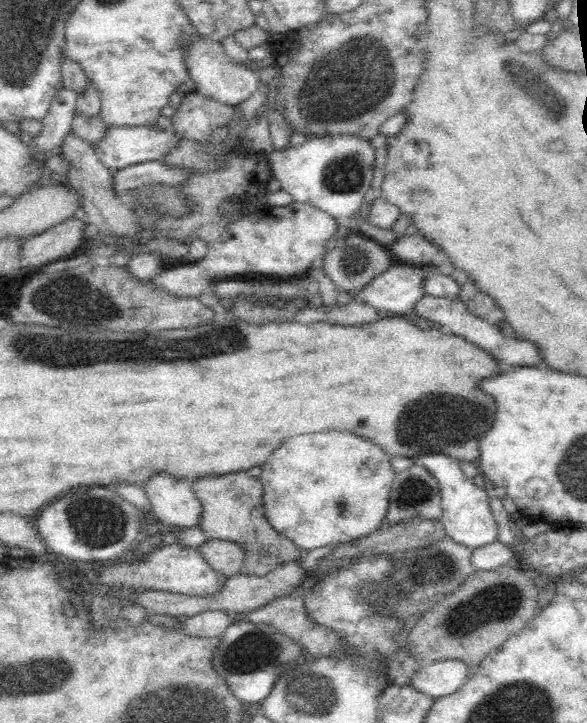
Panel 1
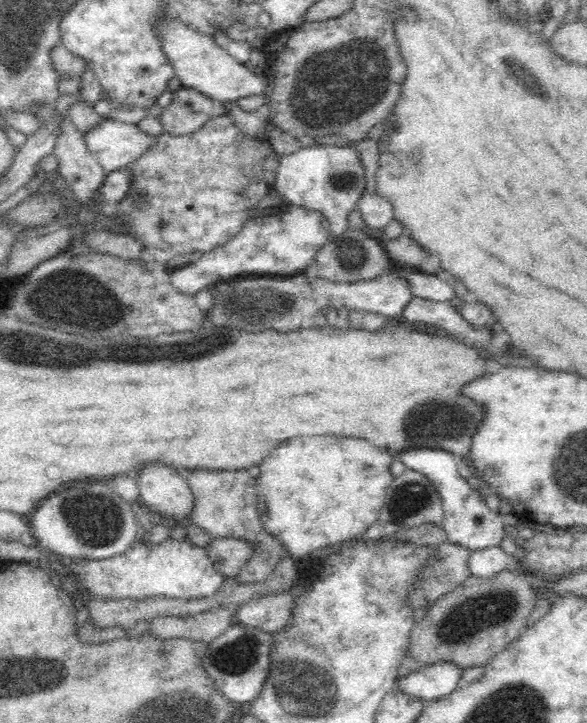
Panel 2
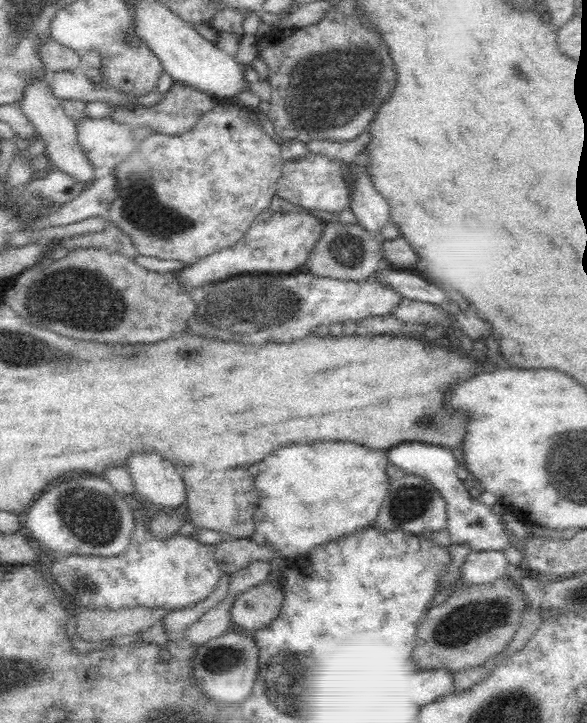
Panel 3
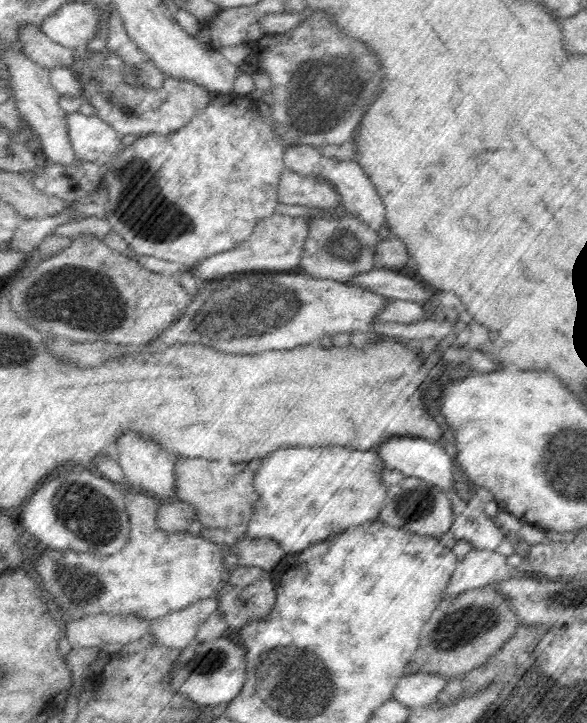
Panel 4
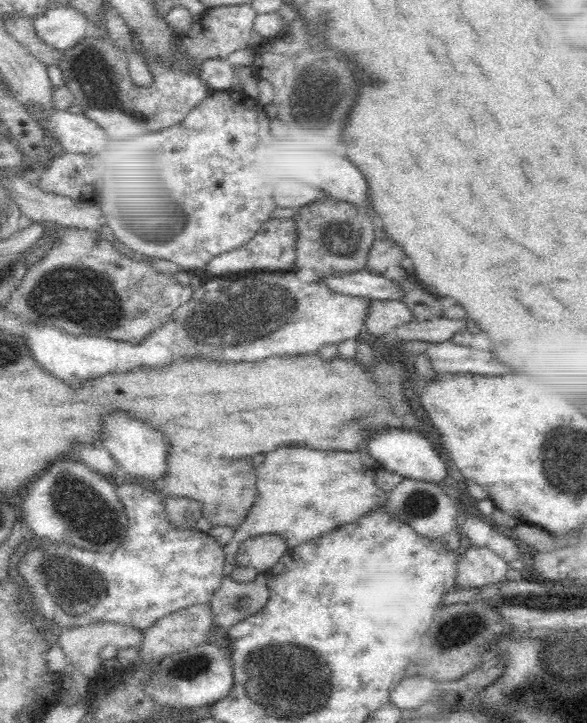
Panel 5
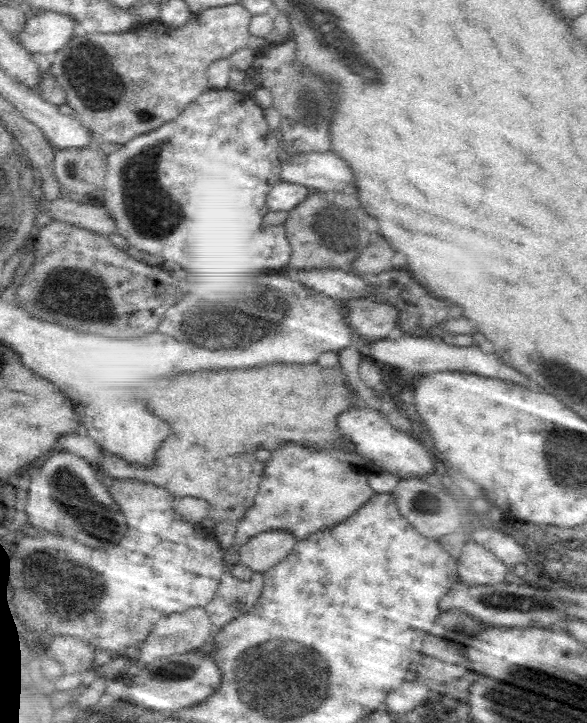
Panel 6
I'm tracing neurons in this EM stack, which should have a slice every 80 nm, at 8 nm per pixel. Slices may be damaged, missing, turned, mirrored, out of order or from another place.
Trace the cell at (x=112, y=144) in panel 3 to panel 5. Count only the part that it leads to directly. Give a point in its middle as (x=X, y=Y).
(x=80, y=134)

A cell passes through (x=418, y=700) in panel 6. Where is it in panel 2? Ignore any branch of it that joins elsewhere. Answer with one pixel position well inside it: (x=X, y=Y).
(x=434, y=681)

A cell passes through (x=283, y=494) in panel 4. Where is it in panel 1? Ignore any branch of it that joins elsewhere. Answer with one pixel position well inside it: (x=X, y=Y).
(x=322, y=489)

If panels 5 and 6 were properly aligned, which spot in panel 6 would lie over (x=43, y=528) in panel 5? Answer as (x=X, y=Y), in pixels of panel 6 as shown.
(x=43, y=528)

